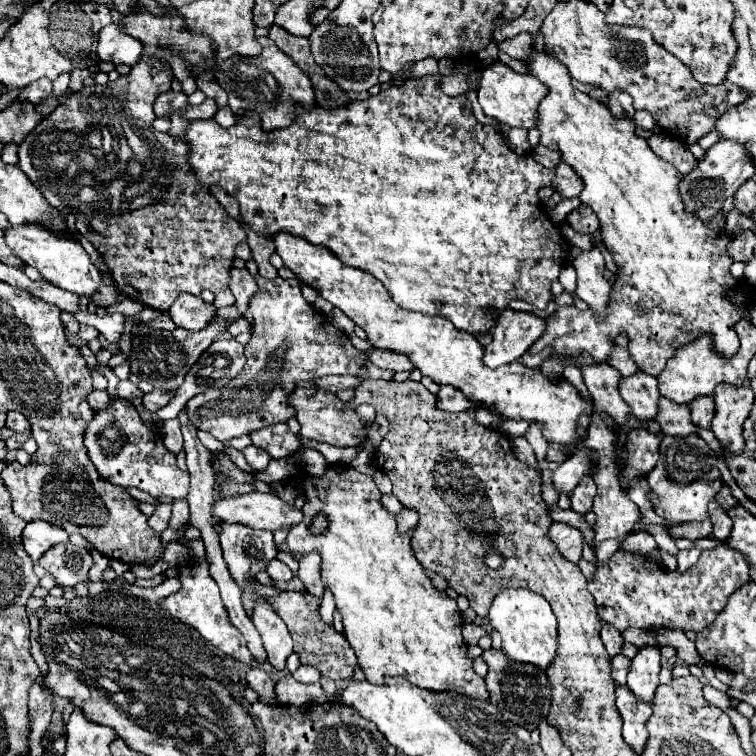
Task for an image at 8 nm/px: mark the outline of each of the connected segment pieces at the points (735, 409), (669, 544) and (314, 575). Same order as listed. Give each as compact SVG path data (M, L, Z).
M718 384L714 390L716 414L712 420L712 432L720 444L730 452L740 452L744 446L742 424L752 410L754 392L750 386Z
M636 522L636 524L634 524L634 530L648 530L648 532L652 532L654 538L656 538L656 542L658 542L658 546L660 546L662 550L666 550L666 552L672 554L672 556L678 554L678 548L676 548L676 544L674 544L674 540L670 538L670 534L668 534L666 528L642 528L642 524Z
M318 552L310 554L310 556L302 556L300 558L300 572L298 572L298 578L304 582L306 590L316 598L316 600L322 600L324 596L324 586L320 582L320 572L318 572Z

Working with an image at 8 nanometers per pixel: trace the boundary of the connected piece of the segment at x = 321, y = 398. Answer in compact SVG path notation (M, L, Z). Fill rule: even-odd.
M296 388L288 396L288 404L296 412L302 438L316 440L316 442L328 442L334 446L360 446L362 444L366 426L358 420L354 408L340 402L336 394L332 396L332 392L318 390L318 388Z

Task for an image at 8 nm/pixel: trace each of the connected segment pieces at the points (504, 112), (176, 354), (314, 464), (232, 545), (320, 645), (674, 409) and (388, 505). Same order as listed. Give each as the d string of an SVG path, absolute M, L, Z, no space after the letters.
M495 62L480 71L481 80L478 86L478 102L486 116L496 118L498 122L510 128L534 128L536 108L546 96L546 86L540 80L534 80L530 74L518 74L508 64Z
M126 298L122 300L116 308L116 312L122 312L124 316L130 316L134 320L134 328L138 328L140 332L134 334L132 332L132 356L130 356L130 372L136 374L140 380L146 380L150 382L154 388L160 388L160 390L172 390L172 388L178 388L182 384L182 380L186 378L186 372L190 370L190 366L200 358L200 354L222 334L226 332L226 324L228 322L234 322L240 314L238 314L238 308L236 304L232 306L226 306L226 308L218 308L216 310L216 316L212 324L208 324L204 330L198 330L198 332L190 332L188 336L188 330L184 328L174 328L172 332L168 330L152 330L152 328L142 328L142 320L138 320L138 314L142 310L142 304L132 300L132 298Z
M314 448L304 450L304 470L308 474L320 474L322 476L326 472L326 468L328 468L328 462L318 450L314 450Z
M222 524L222 534L220 534L220 546L222 546L222 554L224 554L224 562L228 564L228 570L234 578L234 582L238 584L238 588L242 592L254 588L252 580L256 580L256 574L266 570L266 566L270 564L270 560L276 556L278 548L272 540L272 532L268 530L254 530L254 528L246 528L242 524Z
M282 592L280 596L270 598L274 604L276 614L286 622L292 640L294 640L294 652L298 652L302 664L310 664L320 670L322 676L340 680L340 678L350 678L354 674L354 668L358 664L358 658L354 650L350 648L348 640L344 634L336 632L332 626L324 624L318 614L318 604L310 600L310 594L300 594L300 592Z
M664 396L658 400L658 414L656 422L662 428L662 434L674 434L674 436L688 436L696 432L696 426L690 420L690 410L686 404L672 402Z
M384 494L384 496L382 496L382 506L384 506L388 512L392 512L394 516L404 510L404 506L400 504L400 500L398 500L394 494Z

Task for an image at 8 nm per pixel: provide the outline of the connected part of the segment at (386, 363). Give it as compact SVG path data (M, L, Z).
M370 346L366 356L378 368L388 368L388 370L394 370L394 372L398 372L398 370L412 370L414 368L410 364L410 360L406 360L406 356L402 356L402 352L394 352L394 350L388 350L388 348Z

